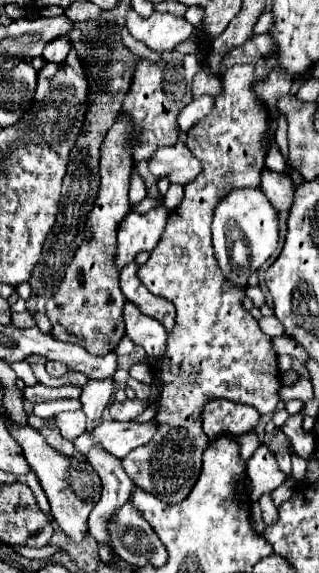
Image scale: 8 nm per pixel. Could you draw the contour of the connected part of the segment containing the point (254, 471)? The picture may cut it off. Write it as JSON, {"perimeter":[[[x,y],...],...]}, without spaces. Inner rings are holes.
{"perimeter":[[[261,444],[247,462],[247,478],[247,490],[253,502],[257,502],[261,494],[269,494],[285,482],[285,474],[281,474],[273,454],[267,450],[267,445]]]}

